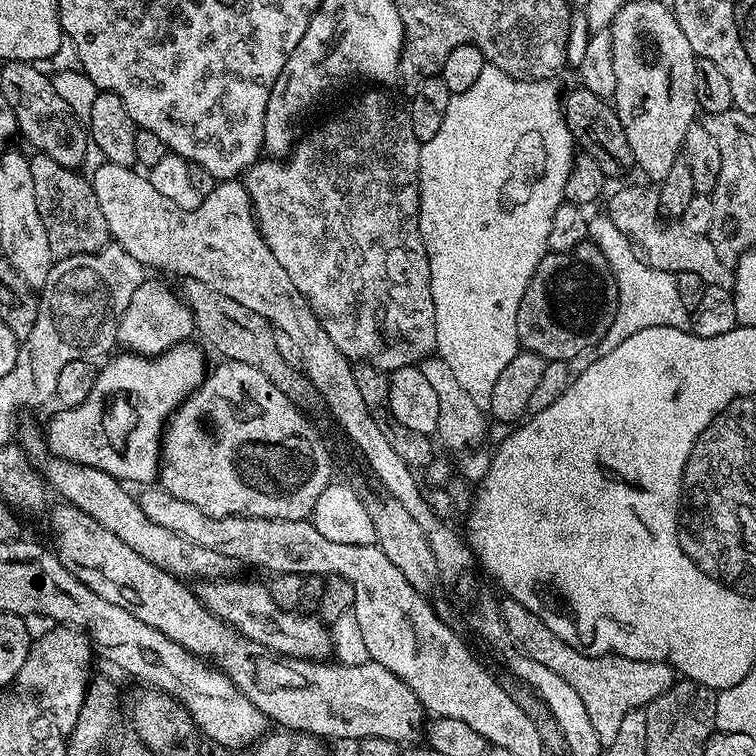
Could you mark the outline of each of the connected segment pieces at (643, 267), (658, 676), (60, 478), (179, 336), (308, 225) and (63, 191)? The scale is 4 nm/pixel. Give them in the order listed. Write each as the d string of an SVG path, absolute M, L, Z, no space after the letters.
M607 214L591 217L588 220L588 240L602 250L606 262L616 279L618 290L618 306L614 314L614 322L610 322L610 330L595 345L596 356L610 354L630 338L630 334L638 334L638 330L646 330L650 326L670 326L671 328L687 329L689 327L690 313L678 298L678 286L675 275L663 272L641 260L636 254L636 246L631 239L614 226L612 217Z
M501 599L500 613L506 622L509 641L515 647L534 658L534 662L542 662L542 666L554 670L558 678L564 678L570 686L574 686L578 698L582 698L582 706L586 706L586 714L590 716L594 734L598 734L601 745L614 742L625 714L643 709L677 683L678 673L669 664L653 660L631 660L615 654L588 656L574 650L574 646L562 642L562 638L558 638L558 634L554 634L550 626L542 622L542 618L538 618L538 614L530 614L530 610L526 610L526 606L517 600Z
M21 423L18 428L18 444L32 460L33 466L40 470L47 487L60 495L61 501L82 510L82 514L90 514L90 518L94 518L98 526L106 526L106 530L110 530L114 538L122 538L122 542L126 542L126 546L130 546L134 554L142 554L142 558L154 562L154 566L188 582L222 580L237 575L238 561L234 558L226 558L226 554L218 554L218 550L206 550L206 546L198 546L174 534L174 530L166 530L166 526L158 526L158 522L150 522L150 518L142 514L139 499L135 495L131 496L127 492L129 489L116 477L94 466L75 464L51 455L45 433L41 429L39 432L34 425Z
M146 278L134 290L134 298L130 298L130 306L126 306L126 314L122 314L122 322L118 326L116 343L121 349L137 356L161 356L178 344L191 341L196 332L196 323L188 305L184 303L181 293L167 288L160 280Z
M368 92L357 104L345 112L329 118L313 132L305 131L296 141L287 159L261 158L243 173L242 183L252 203L252 213L260 228L260 237L266 242L270 254L286 270L290 282L308 299L312 313L322 322L322 330L330 334L330 342L342 350L342 354L353 362L369 364L379 372L392 373L402 366L416 366L436 352L436 319L434 298L430 290L430 262L426 254L424 239L420 233L420 145L422 141L414 134L411 115L404 112L384 92Z
M36 152L30 159L30 174L34 177L34 199L38 202L38 214L42 214L42 222L46 226L46 234L50 238L50 250L56 260L65 260L78 254L90 254L108 247L110 237L106 218L102 218L102 206L98 206L98 198L92 189L92 181L87 175L75 168L67 168L44 152Z

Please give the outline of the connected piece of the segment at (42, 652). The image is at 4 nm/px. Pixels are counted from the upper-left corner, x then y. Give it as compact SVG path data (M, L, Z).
M56 626L53 629L53 632L46 633L41 640L39 637L33 643L26 654L26 662L22 662L18 684L28 692L37 692L51 723L62 734L70 734L78 722L78 714L86 698L94 649L87 635L75 628Z

